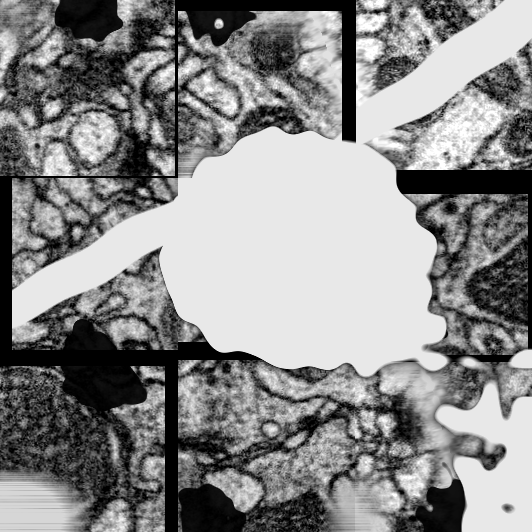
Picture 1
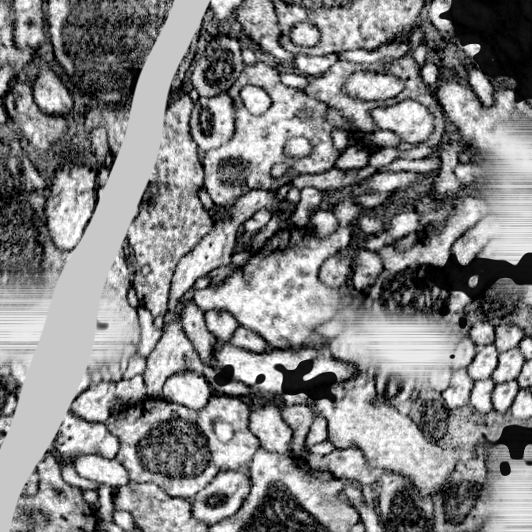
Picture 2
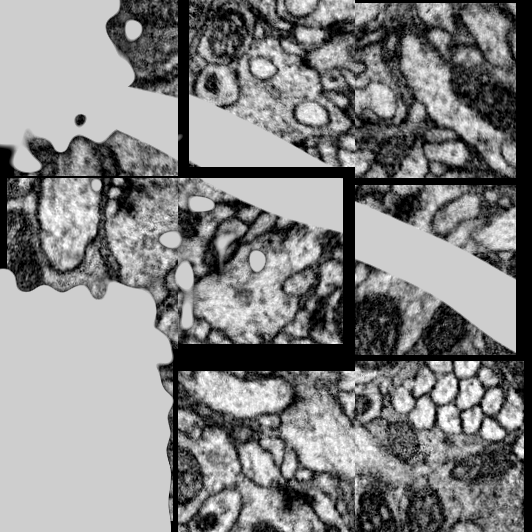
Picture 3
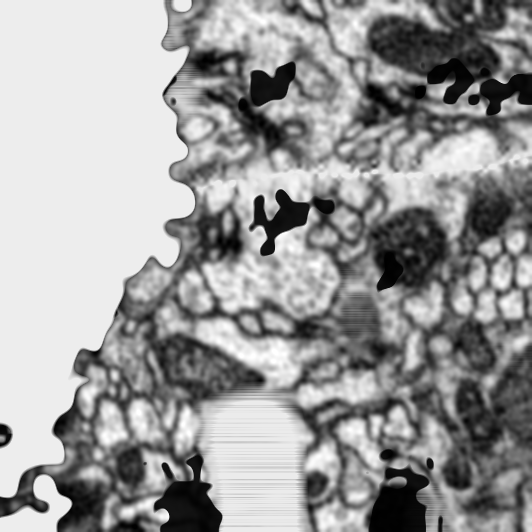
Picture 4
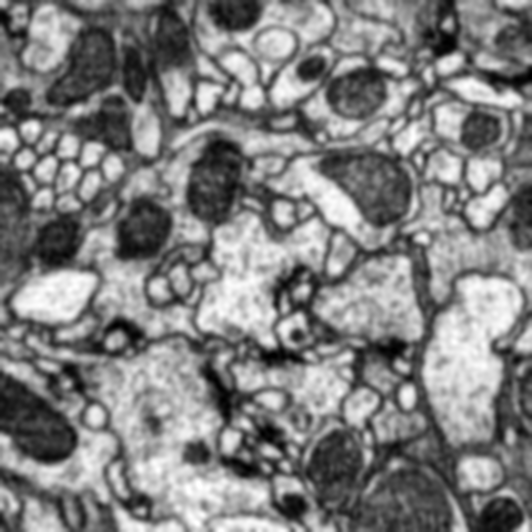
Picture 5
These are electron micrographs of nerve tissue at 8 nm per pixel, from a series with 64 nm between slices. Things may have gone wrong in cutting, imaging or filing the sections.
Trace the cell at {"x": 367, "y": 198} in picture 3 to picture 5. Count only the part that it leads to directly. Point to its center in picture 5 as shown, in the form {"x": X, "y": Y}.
{"x": 157, "y": 287}

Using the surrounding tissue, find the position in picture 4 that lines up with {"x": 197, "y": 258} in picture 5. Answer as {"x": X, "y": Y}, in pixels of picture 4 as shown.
{"x": 341, "y": 246}

